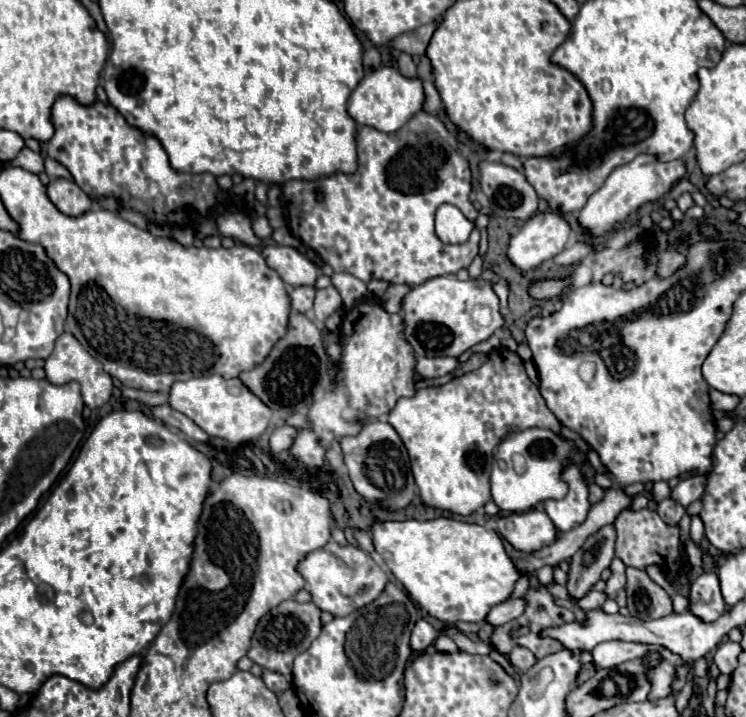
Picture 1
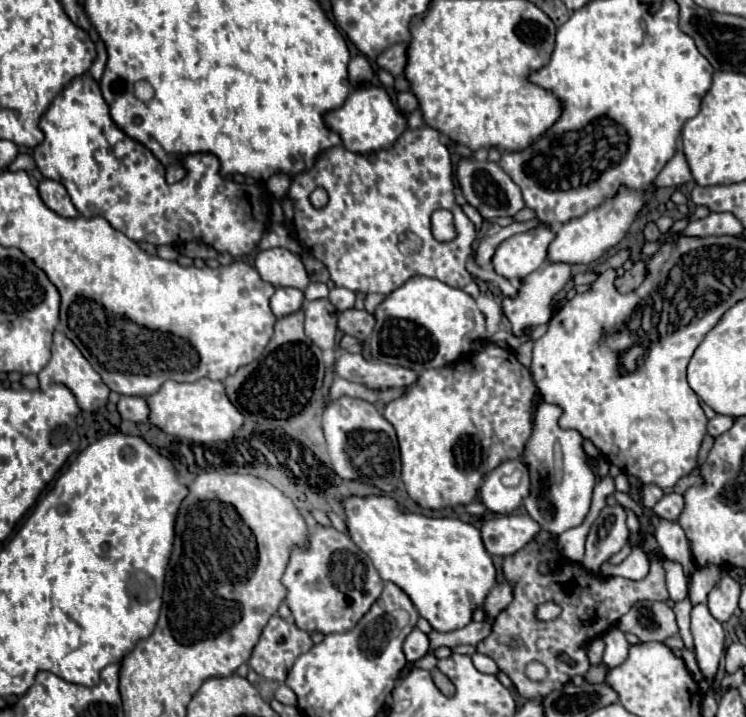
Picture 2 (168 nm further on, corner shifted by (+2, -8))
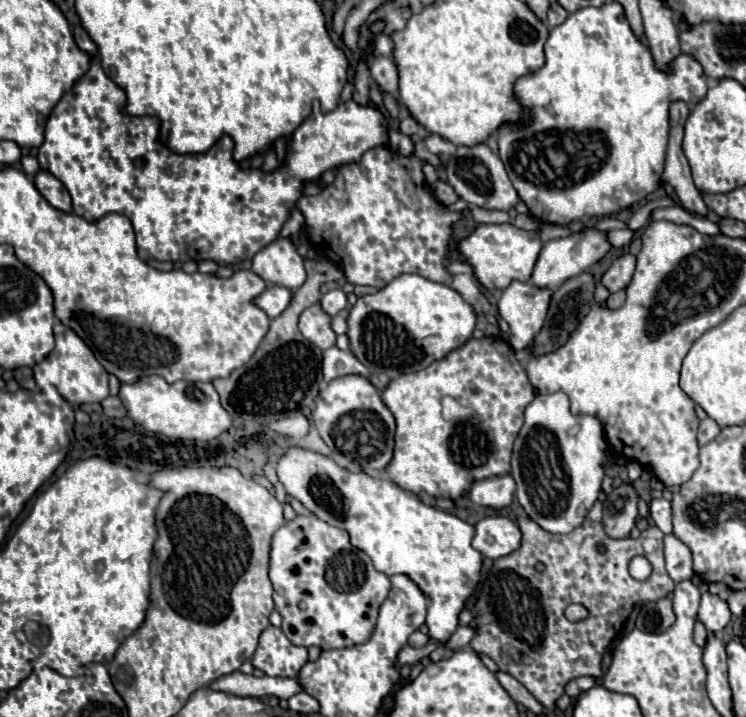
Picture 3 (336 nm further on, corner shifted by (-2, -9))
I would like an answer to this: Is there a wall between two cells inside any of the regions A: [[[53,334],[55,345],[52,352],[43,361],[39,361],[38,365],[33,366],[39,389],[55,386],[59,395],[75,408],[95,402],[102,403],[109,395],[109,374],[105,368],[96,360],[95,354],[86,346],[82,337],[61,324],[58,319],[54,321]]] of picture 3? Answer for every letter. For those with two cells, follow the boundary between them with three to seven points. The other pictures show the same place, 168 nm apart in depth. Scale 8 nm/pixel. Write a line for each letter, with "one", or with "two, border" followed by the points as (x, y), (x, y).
A: one

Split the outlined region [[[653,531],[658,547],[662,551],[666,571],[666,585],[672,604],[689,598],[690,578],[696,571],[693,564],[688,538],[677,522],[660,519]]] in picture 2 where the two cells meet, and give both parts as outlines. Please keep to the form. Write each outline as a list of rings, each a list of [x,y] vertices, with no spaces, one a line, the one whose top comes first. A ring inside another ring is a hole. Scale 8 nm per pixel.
[[[660,519],[659,522],[652,535],[656,537],[663,558],[678,563],[686,578],[690,579],[697,568],[691,558],[686,534],[677,522],[666,521],[666,519]]]
[[[665,559],[663,563],[666,571],[666,585],[670,603],[677,604],[689,598],[690,579],[686,578],[682,567],[678,563]]]

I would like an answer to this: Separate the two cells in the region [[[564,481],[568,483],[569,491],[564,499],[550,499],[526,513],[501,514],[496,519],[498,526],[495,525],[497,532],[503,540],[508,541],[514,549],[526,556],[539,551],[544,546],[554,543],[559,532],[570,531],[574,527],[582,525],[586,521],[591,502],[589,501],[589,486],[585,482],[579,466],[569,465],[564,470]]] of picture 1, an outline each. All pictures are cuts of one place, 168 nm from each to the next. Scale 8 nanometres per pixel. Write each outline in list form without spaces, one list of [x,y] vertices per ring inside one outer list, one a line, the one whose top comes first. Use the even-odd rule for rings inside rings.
[[[569,465],[564,470],[564,481],[569,491],[564,499],[550,499],[542,504],[543,510],[552,519],[559,532],[570,531],[586,521],[591,502],[589,486],[585,482],[579,466]]]
[[[542,507],[526,513],[501,514],[496,519],[497,532],[514,549],[526,556],[539,551],[544,546],[554,543],[559,534],[554,522]]]

